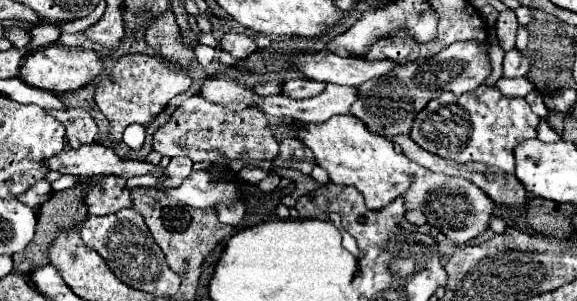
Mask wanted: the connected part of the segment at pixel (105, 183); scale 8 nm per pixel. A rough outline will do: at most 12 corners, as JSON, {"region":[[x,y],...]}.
{"region":[[106,176],[86,186],[88,214],[130,208],[126,178]]}

